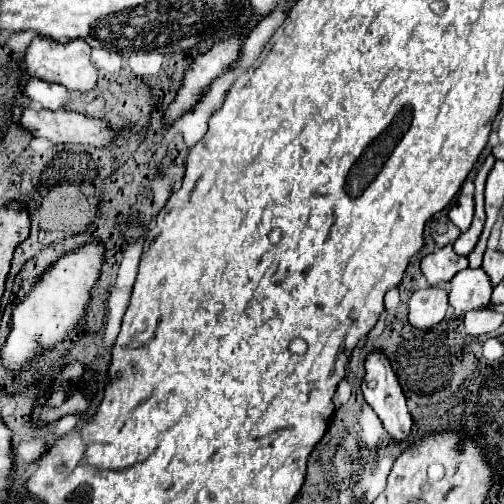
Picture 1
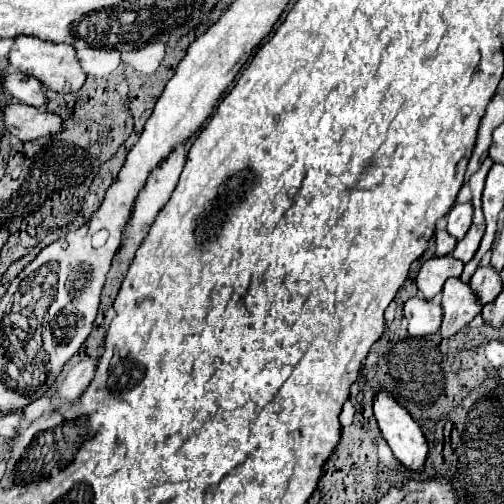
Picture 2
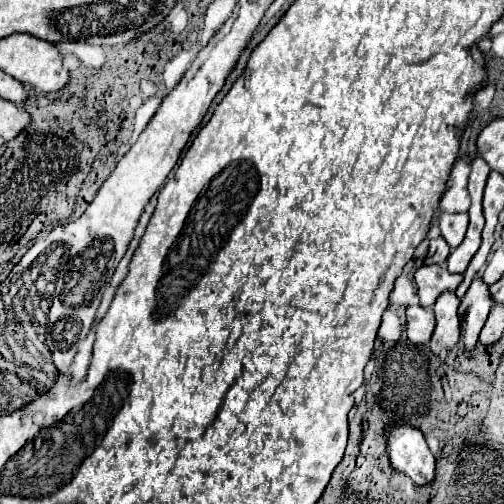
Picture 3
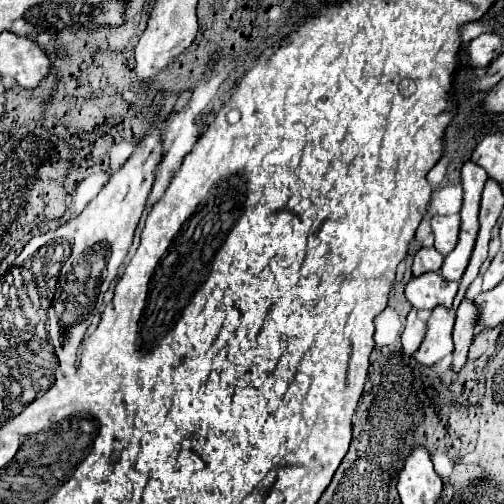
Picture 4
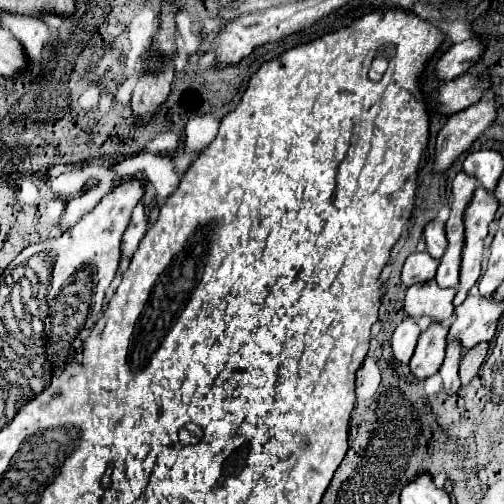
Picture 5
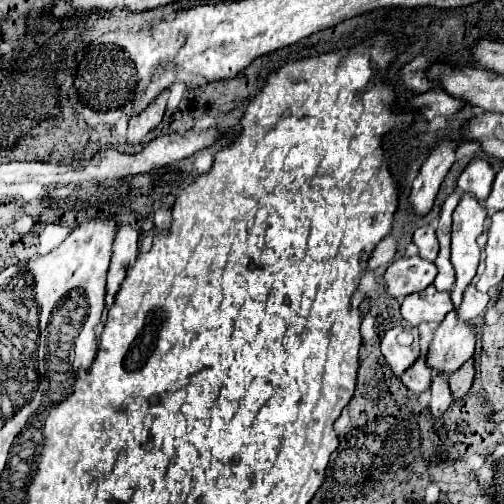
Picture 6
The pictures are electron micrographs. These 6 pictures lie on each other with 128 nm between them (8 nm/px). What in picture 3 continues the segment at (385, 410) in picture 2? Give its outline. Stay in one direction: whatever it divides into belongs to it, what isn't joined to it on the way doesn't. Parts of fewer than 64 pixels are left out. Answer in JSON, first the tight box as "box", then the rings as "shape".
{"box":[388,426,436,486],"shape":[[[412,426],[388,430],[390,462],[396,472],[406,474],[416,486],[432,484],[436,478],[436,458],[432,456],[422,432]]]}

